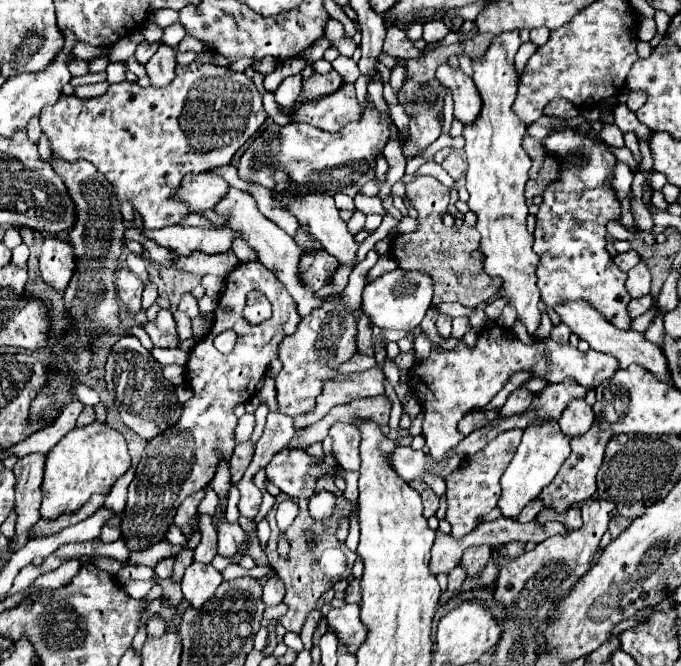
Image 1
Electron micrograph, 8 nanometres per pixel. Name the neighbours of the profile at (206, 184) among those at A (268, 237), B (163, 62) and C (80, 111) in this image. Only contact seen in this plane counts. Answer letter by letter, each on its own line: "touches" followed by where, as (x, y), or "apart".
A: touches (222, 198)
B: apart
C: touches (180, 186)

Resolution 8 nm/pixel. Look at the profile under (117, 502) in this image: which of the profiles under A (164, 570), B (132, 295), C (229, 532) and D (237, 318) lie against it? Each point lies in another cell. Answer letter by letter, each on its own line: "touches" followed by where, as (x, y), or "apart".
A: apart
B: apart
C: apart
D: touches (128, 490)

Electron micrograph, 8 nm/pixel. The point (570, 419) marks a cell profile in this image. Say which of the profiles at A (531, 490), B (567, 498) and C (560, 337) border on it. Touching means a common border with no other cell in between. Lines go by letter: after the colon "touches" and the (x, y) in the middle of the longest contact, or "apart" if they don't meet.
A: touches (562, 431)
B: touches (584, 432)
C: apart

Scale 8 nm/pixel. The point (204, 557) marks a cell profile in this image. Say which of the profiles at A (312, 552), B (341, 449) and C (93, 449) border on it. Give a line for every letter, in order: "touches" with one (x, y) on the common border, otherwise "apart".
A: apart
B: apart
C: apart

